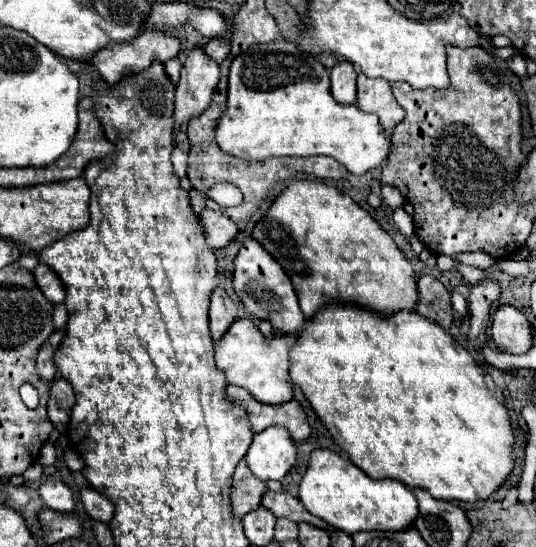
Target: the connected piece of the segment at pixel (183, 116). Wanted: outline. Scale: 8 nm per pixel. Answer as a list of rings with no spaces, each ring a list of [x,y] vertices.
[[[200,48],[192,50],[184,62],[180,80],[176,84],[172,118],[178,128],[182,124],[188,124],[192,118],[200,116],[208,108],[218,80],[220,80],[218,64],[204,56]]]

